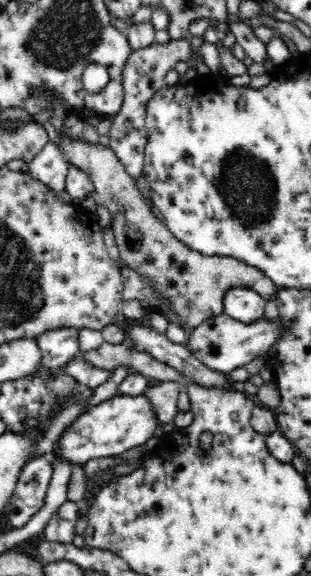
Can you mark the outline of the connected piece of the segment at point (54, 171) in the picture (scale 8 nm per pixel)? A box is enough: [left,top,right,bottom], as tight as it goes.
[30,141,69,192]

